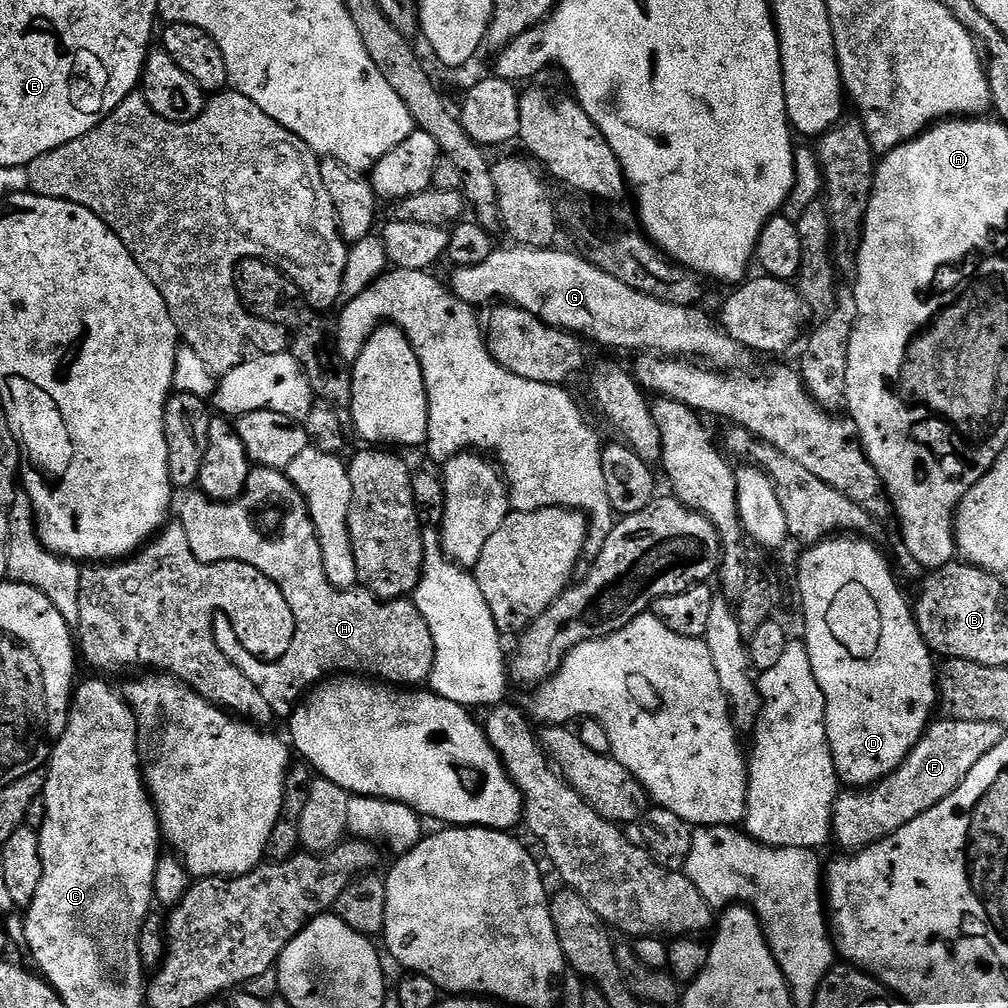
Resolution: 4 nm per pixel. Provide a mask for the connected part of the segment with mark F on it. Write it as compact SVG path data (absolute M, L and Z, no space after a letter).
M947 718L935 721L912 752L889 776L863 790L844 790L833 806L832 835L835 843L855 854L914 822L926 810L938 806L978 766L978 762L1006 735L1003 724L958 722Z

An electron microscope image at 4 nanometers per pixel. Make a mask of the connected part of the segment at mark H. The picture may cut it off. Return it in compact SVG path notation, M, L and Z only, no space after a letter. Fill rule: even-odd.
M259 466L253 467L252 472L248 475L248 486L246 494L241 496L240 499L231 502L213 502L207 498L199 498L200 500L184 500L180 504L180 516L178 522L186 530L186 538L190 538L190 550L194 554L194 558L198 558L207 564L219 564L221 566L227 565L227 560L233 560L236 564L249 564L256 572L261 572L263 579L267 583L276 583L278 588L282 590L282 594L291 600L291 608L294 609L294 617L297 618L297 634L293 645L290 650L286 650L285 656L273 664L264 664L253 655L249 655L246 649L242 647L242 642L238 642L238 637L235 636L232 624L226 618L217 619L216 622L216 641L222 651L231 658L234 666L238 666L238 670L242 670L242 674L246 674L246 678L250 678L250 682L254 682L254 686L258 686L258 690L262 694L262 698L266 698L266 702L270 702L273 713L277 717L284 716L283 718L291 717L294 705L311 689L313 686L321 683L325 678L331 677L333 674L359 674L364 678L375 678L380 682L387 682L393 686L420 686L429 679L432 672L432 667L435 664L435 644L434 638L431 637L429 626L426 624L426 618L419 613L416 606L411 599L405 598L403 600L380 600L373 592L361 590L359 587L349 588L336 588L330 582L330 578L324 569L324 559L322 558L322 546L320 539L316 533L316 528L312 524L312 518L308 515L307 511L300 510L296 512L296 507L301 507L302 497L296 491L296 487L292 485L292 481L288 479L283 471L275 468L262 468ZM256 504L284 504L284 525L280 528L280 533L277 534L276 540L271 540L262 529L256 525L256 516L252 511L255 510Z

